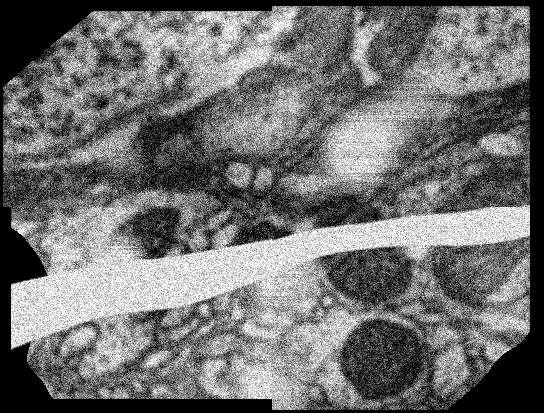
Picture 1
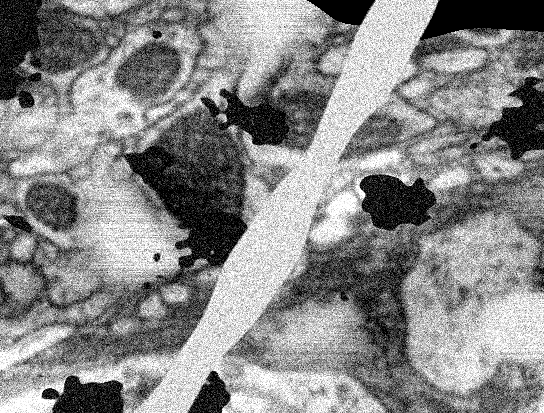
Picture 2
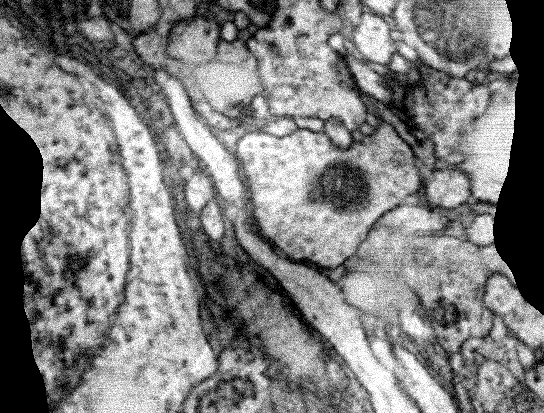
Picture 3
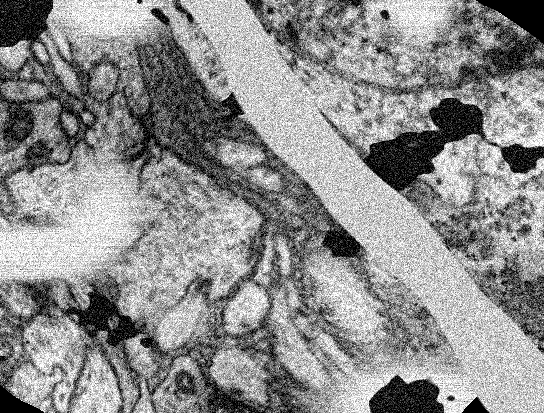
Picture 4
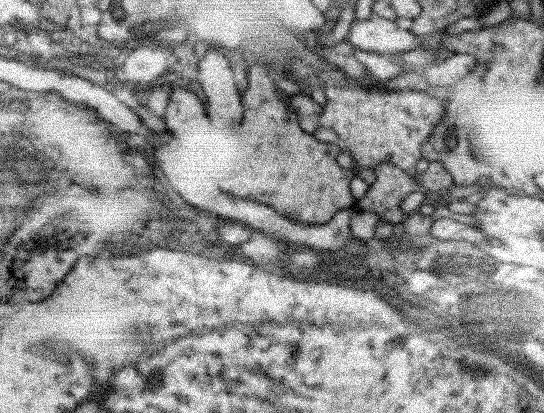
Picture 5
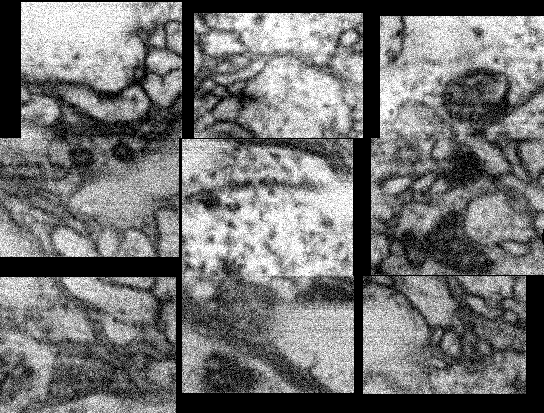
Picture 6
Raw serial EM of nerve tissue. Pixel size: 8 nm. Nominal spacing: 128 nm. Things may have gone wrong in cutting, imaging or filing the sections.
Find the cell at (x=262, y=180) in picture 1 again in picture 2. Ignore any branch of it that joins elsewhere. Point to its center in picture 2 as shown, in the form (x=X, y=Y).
(x=175, y=294)

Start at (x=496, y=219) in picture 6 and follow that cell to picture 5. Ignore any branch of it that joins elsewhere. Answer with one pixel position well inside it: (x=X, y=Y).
(x=519, y=53)

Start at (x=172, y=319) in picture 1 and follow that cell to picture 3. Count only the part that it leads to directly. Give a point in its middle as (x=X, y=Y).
(x=194, y=40)

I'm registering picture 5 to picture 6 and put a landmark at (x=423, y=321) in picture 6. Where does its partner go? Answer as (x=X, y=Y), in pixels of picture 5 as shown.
(x=301, y=59)

